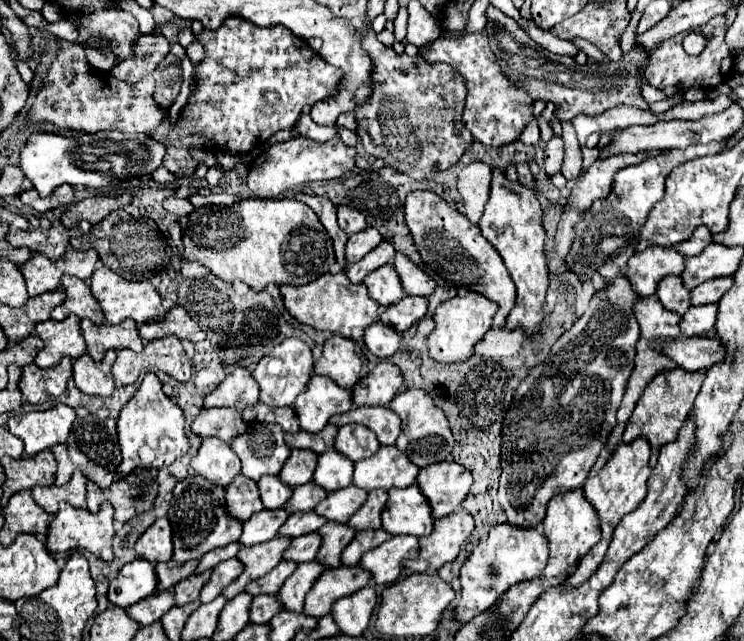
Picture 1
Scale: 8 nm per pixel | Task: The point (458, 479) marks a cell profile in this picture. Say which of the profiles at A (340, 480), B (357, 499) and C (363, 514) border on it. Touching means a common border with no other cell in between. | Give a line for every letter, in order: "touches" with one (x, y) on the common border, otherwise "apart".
A: apart
B: apart
C: apart

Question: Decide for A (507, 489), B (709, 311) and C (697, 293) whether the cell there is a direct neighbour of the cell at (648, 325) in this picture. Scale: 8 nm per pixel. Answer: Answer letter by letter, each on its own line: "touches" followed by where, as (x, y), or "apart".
A: touches (635, 316)
B: touches (679, 326)
C: apart

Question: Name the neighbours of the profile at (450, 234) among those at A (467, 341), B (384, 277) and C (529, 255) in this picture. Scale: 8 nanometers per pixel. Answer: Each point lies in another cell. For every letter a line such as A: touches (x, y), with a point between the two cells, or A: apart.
A: touches (489, 299)
B: apart
C: touches (505, 267)

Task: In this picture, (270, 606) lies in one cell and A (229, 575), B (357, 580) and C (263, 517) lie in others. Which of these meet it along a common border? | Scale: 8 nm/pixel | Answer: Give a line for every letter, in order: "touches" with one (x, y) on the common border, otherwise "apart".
A: apart
B: apart
C: apart

